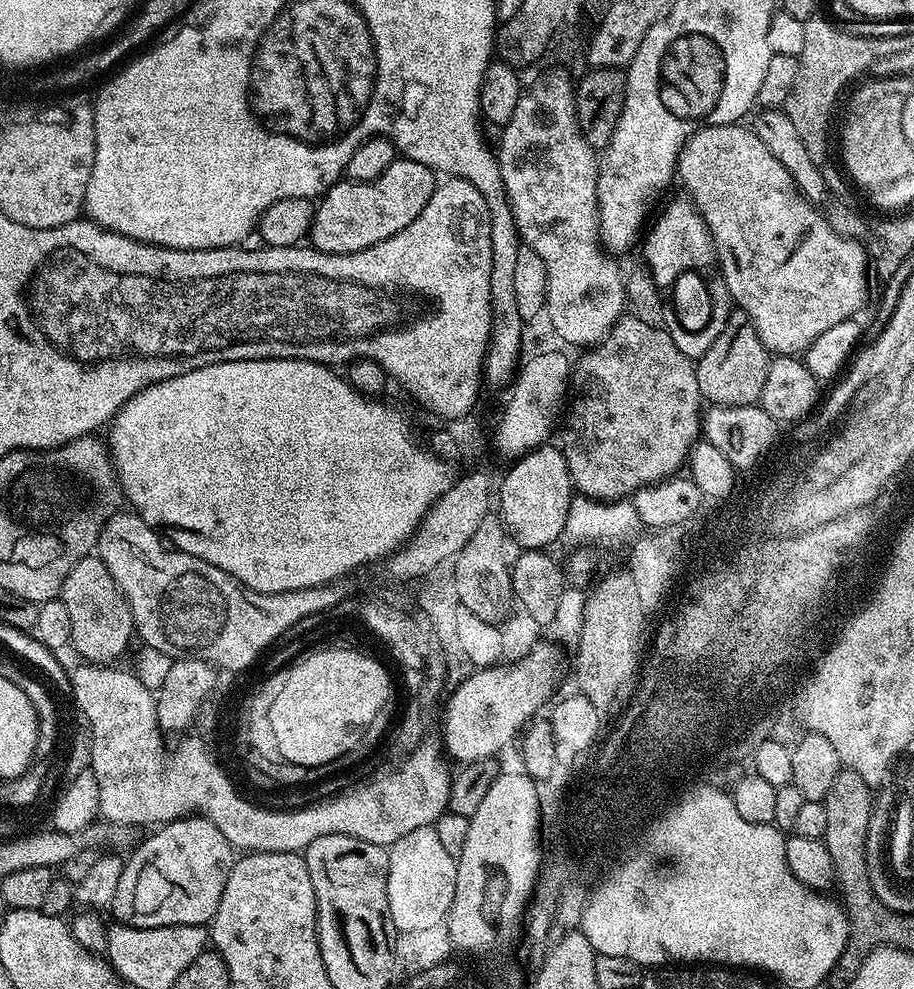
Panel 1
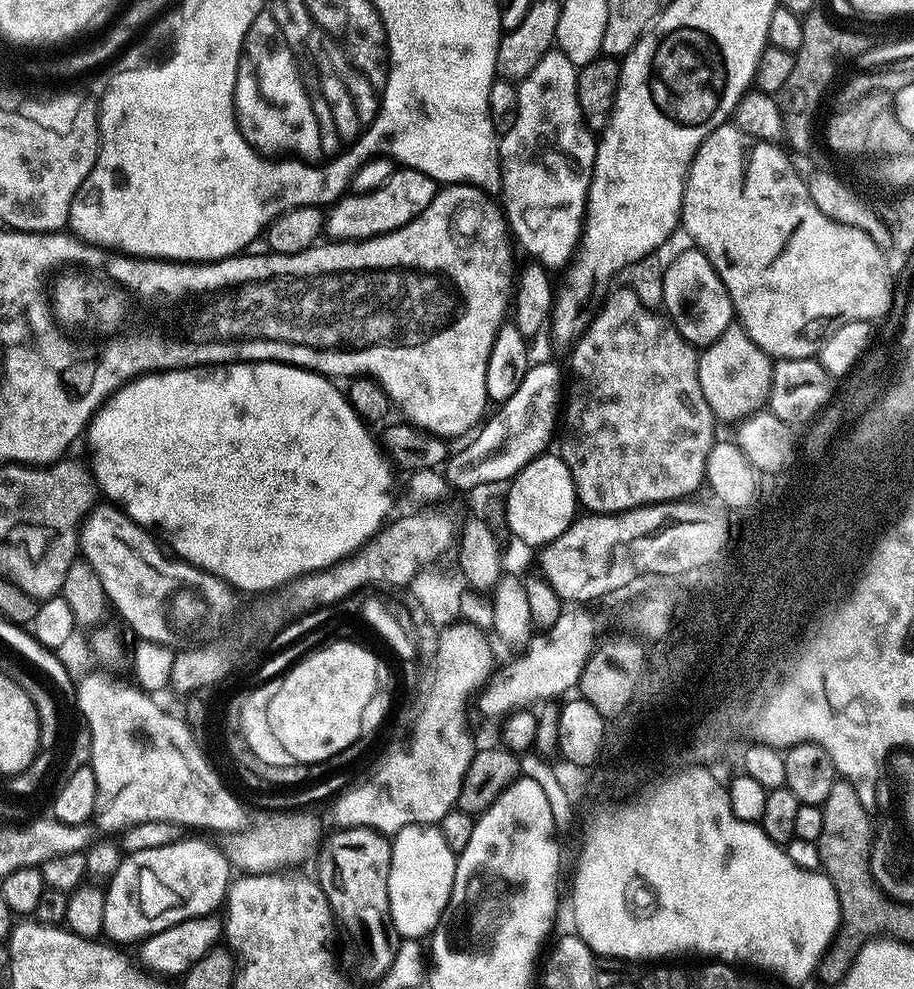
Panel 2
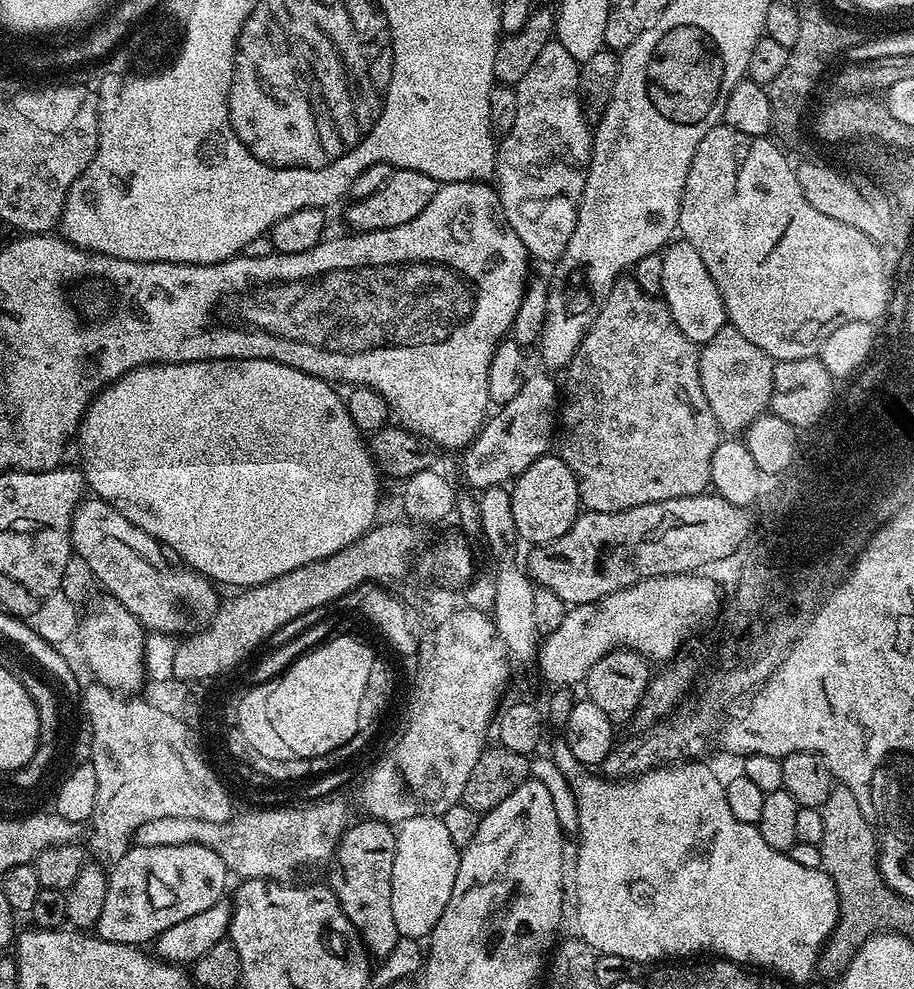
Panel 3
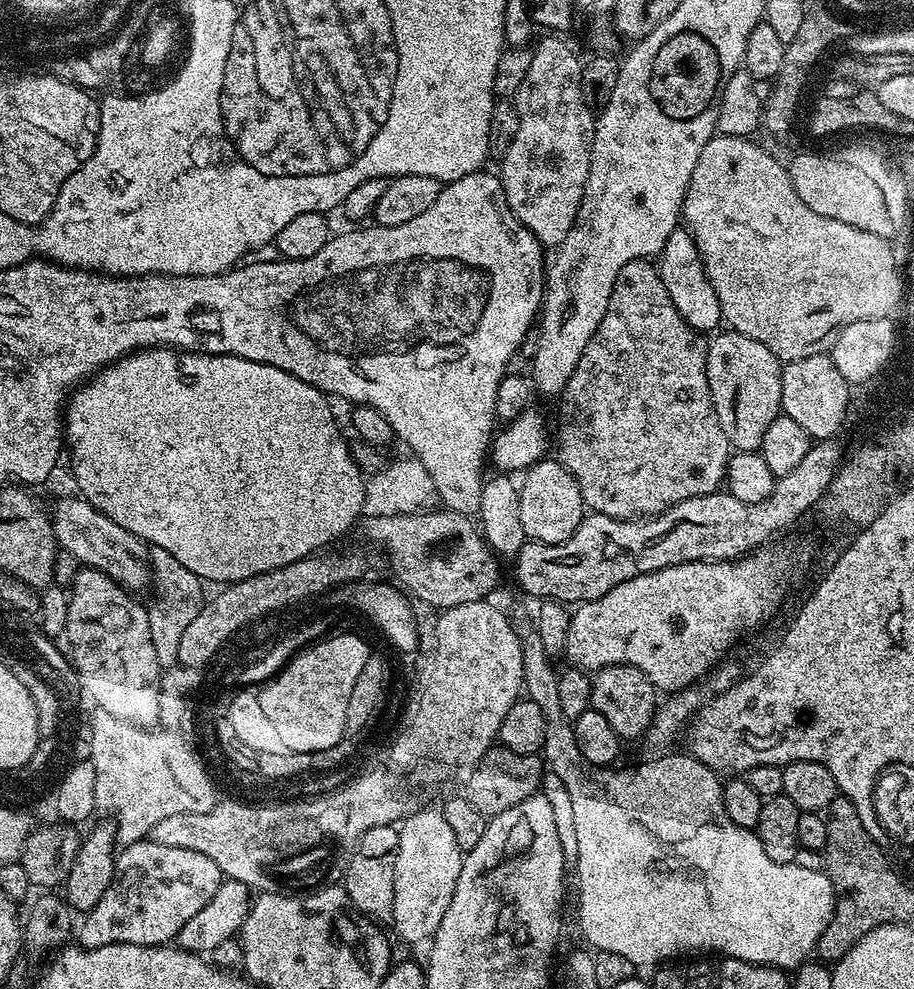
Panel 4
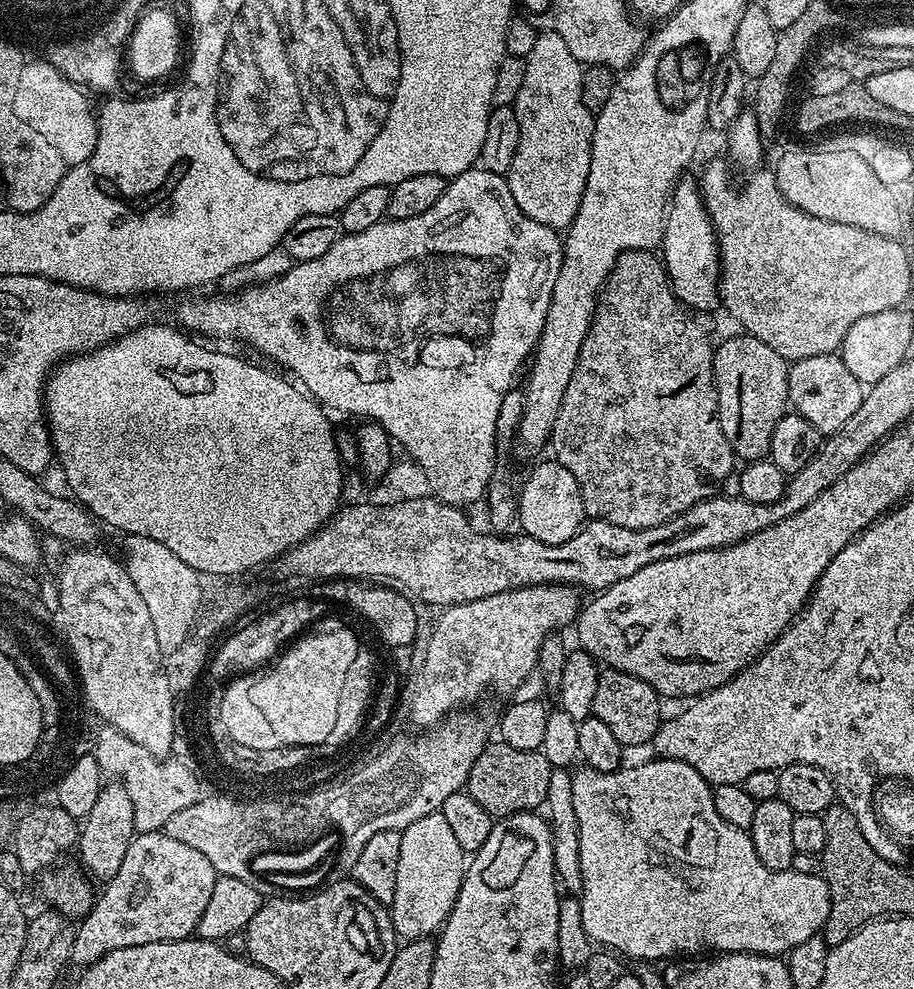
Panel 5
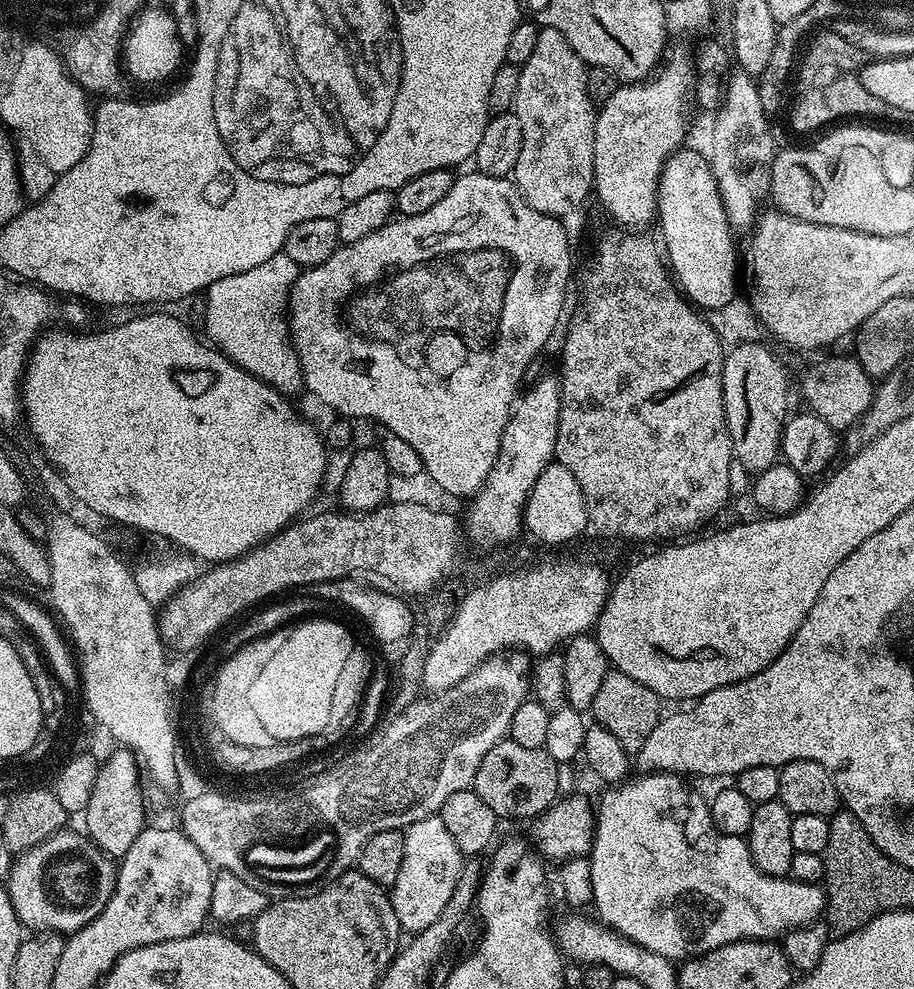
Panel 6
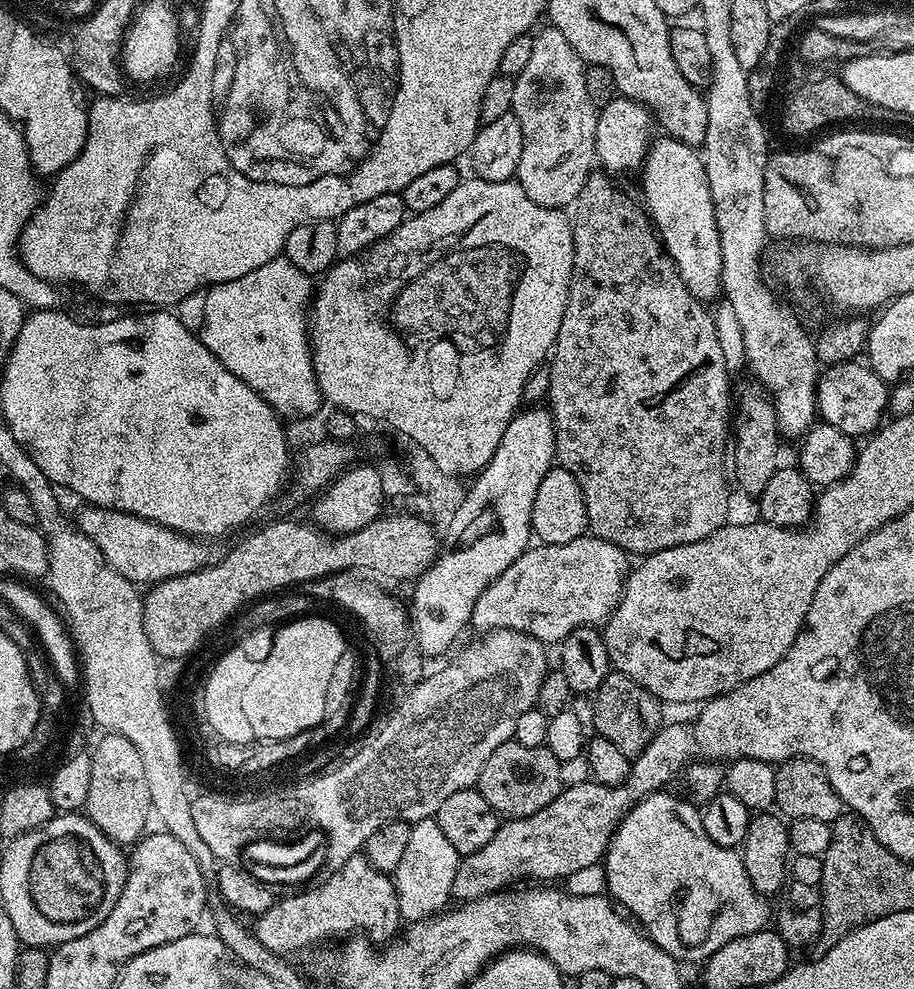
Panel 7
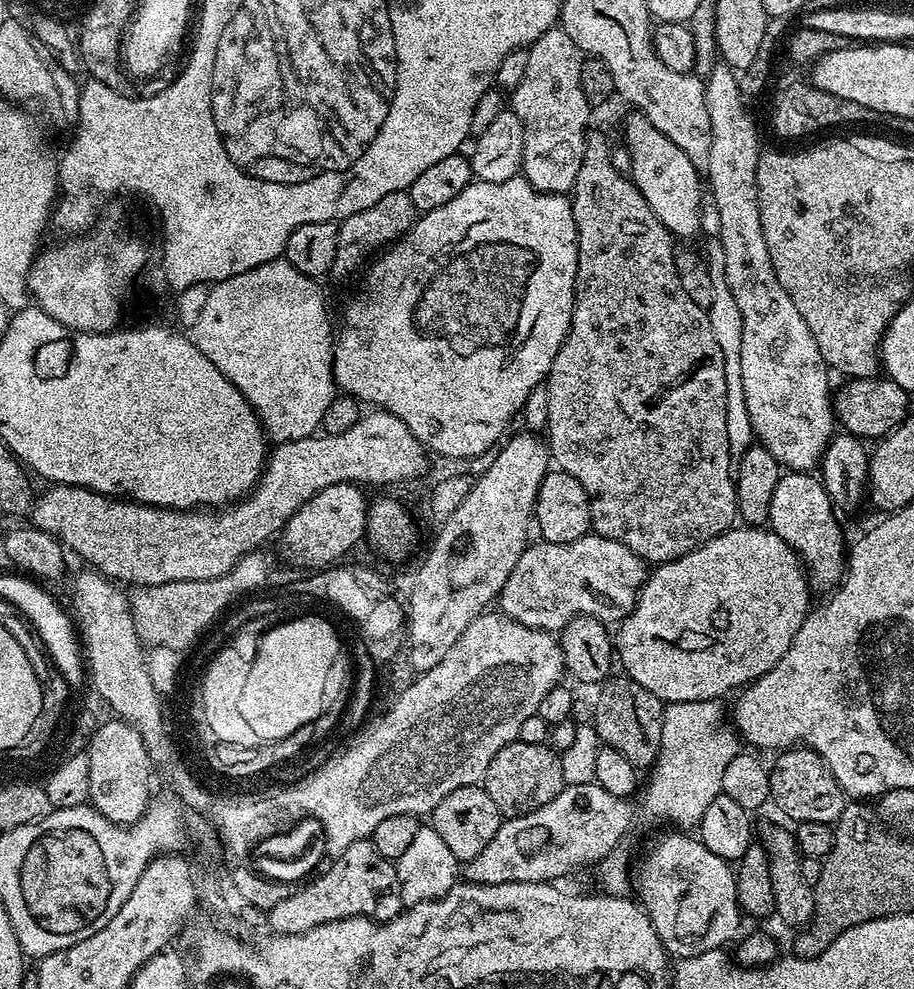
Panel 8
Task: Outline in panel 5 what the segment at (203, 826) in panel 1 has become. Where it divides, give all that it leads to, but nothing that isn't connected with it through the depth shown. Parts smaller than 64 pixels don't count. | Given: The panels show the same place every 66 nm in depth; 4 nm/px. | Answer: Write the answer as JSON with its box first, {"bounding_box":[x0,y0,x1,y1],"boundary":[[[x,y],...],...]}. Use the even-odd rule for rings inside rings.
{"bounding_box":[71,830,218,966],"boundary":[[[161,830],[159,832],[141,832],[133,836],[130,842],[130,850],[126,850],[126,858],[122,858],[122,866],[118,866],[118,874],[114,874],[103,885],[104,893],[97,895],[92,901],[92,908],[76,924],[76,937],[74,938],[74,950],[71,963],[73,965],[87,966],[98,962],[110,950],[122,950],[126,946],[146,946],[150,942],[162,942],[163,940],[187,940],[195,933],[198,926],[198,918],[202,918],[202,910],[206,910],[206,902],[210,902],[210,894],[214,891],[214,882],[218,873],[214,870],[211,856],[194,850],[194,846],[186,846],[186,842],[178,842],[178,838],[170,838]]]}

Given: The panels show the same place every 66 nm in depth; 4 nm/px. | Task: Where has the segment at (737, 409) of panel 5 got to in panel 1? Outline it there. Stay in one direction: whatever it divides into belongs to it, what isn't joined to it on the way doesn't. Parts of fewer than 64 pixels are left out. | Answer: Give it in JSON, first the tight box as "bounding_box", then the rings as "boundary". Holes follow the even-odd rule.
{"bounding_box":[696,319,770,407],"boundary":[[[729,319],[722,334],[699,357],[696,377],[701,397],[709,405],[746,407],[755,405],[761,399],[767,378],[770,353],[758,338],[754,326],[747,319]]]}

